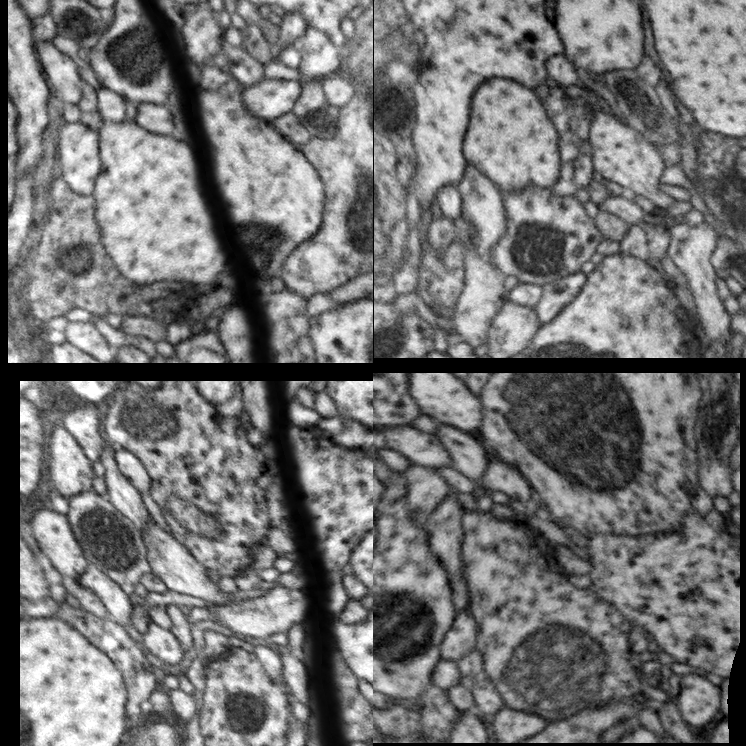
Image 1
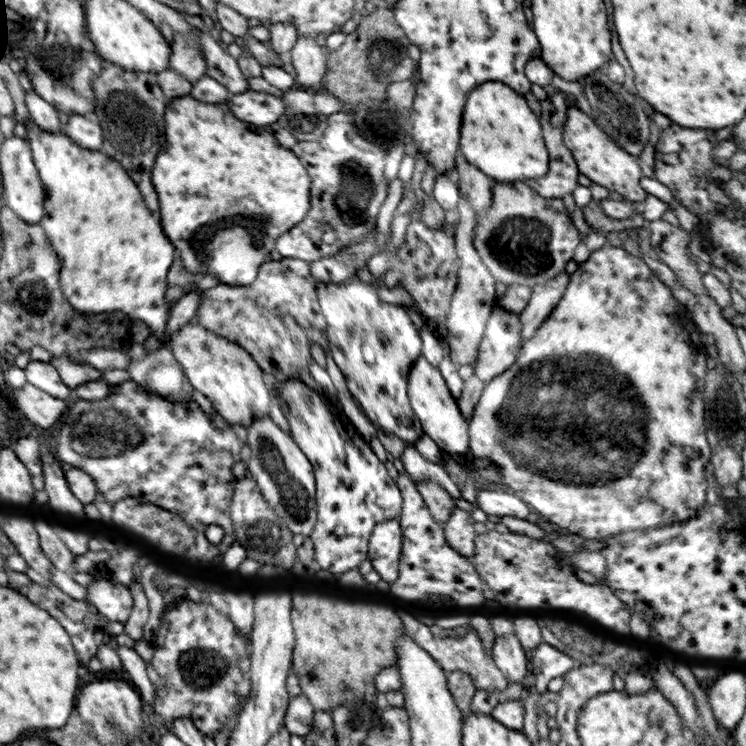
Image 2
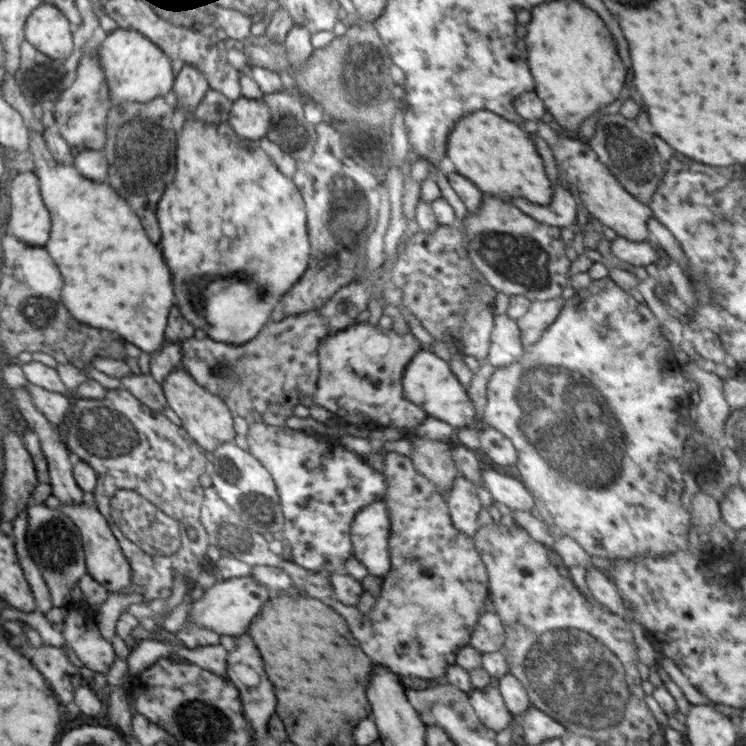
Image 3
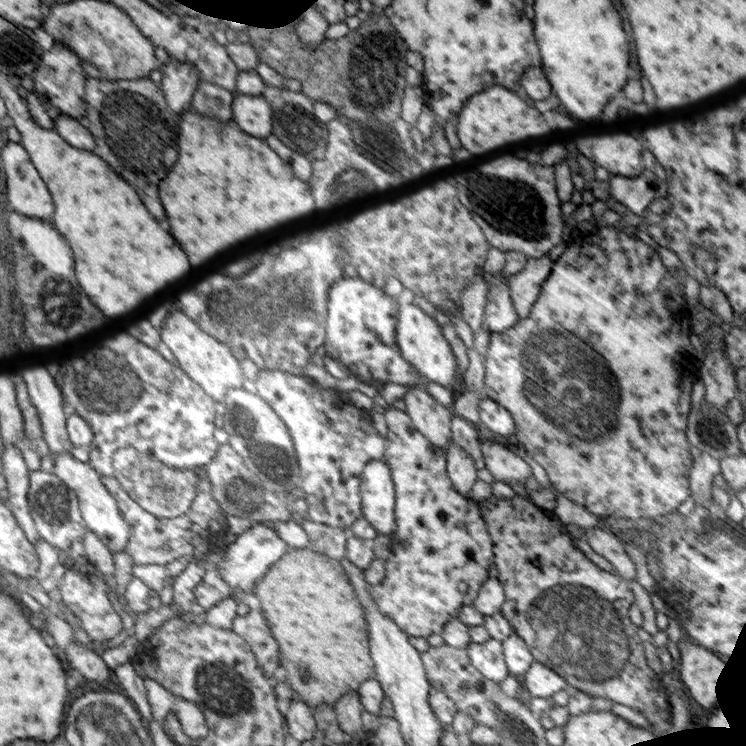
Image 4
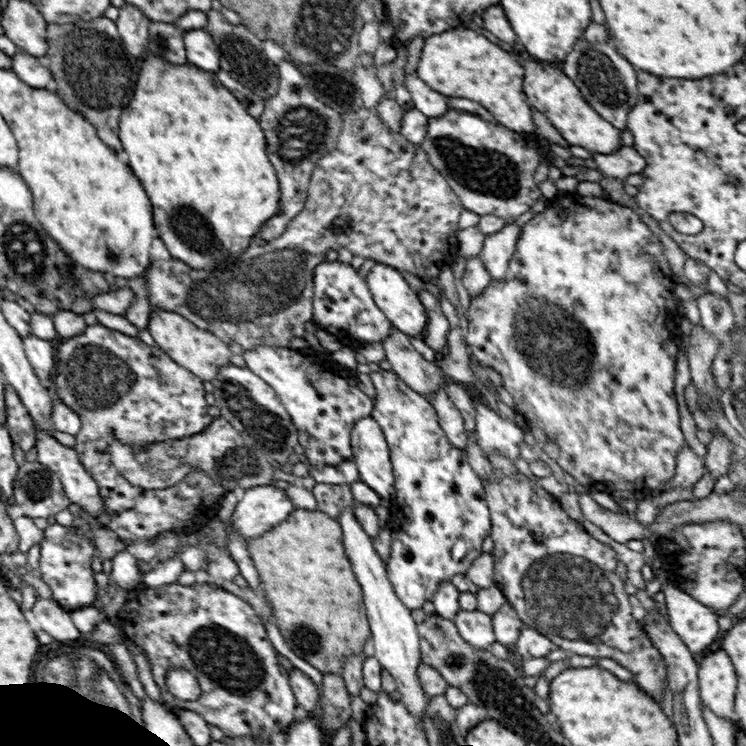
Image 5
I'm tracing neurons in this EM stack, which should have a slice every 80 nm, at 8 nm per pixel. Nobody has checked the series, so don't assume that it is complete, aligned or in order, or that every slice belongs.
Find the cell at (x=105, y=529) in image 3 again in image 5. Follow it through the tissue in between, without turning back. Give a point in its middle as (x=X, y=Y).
(x=83, y=490)

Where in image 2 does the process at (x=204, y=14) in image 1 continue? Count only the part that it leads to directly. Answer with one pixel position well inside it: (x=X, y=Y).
(x=188, y=61)

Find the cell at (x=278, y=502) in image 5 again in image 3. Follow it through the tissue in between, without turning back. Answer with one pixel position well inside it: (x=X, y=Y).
(x=227, y=609)

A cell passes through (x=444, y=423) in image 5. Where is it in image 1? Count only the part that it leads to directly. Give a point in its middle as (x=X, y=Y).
(x=446, y=539)

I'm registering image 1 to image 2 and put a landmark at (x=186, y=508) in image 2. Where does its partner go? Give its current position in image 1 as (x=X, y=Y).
(x=222, y=505)

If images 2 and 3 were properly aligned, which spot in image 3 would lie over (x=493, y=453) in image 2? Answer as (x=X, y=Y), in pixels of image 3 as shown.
(x=504, y=432)

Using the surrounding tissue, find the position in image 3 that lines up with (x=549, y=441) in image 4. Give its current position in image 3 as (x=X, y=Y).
(x=550, y=475)

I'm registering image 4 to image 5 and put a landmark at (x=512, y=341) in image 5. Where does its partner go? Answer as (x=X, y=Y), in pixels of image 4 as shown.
(x=530, y=385)

